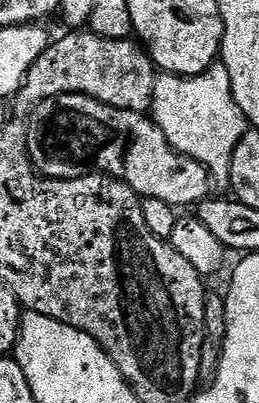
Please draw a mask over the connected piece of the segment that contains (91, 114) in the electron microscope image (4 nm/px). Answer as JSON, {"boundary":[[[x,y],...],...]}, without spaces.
{"boundary":[[[61,95],[38,104],[35,113],[25,146],[31,156],[31,164],[46,179],[80,179],[82,175],[92,173],[110,175],[128,183],[143,199],[157,197],[157,201],[165,201],[165,205],[176,209],[194,208],[212,194],[213,184],[206,167],[173,147],[154,118],[146,114],[117,109],[88,95]]]}

